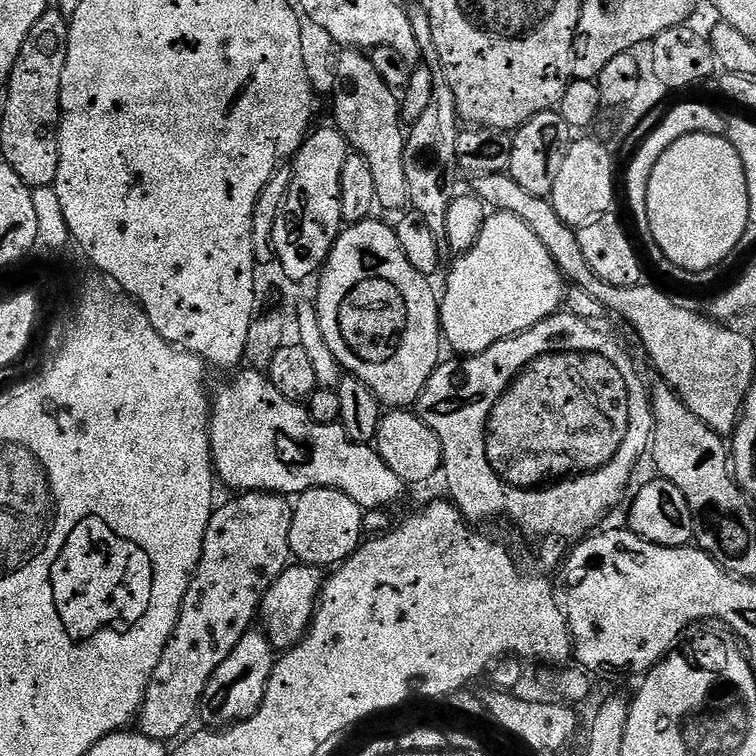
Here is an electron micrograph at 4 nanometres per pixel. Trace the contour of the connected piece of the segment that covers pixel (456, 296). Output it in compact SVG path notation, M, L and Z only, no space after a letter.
M493 211L488 221L482 226L482 234L470 251L455 257L456 265L448 272L448 285L439 297L440 331L443 339L453 348L453 353L461 357L477 356L485 352L494 342L511 340L519 332L527 332L547 316L555 316L561 311L566 291L566 280L554 258L534 238L534 230L522 222L522 218L514 218L509 212Z

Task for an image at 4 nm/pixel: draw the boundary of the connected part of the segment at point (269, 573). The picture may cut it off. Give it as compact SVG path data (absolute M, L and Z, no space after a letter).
M246 492L235 497L229 504L224 504L213 511L210 522L206 526L206 534L204 535L204 545L202 546L202 558L196 567L196 575L192 577L190 586L186 590L186 598L180 607L180 617L176 623L176 633L170 638L170 642L166 646L166 650L162 654L162 662L158 662L158 670L154 670L152 681L148 684L148 692L144 695L144 705L140 707L138 713L138 730L143 736L149 736L161 742L175 741L180 731L187 726L193 719L198 716L198 709L201 700L204 699L204 691L210 682L210 678L214 674L214 670L218 670L218 666L222 666L222 662L226 662L226 658L230 658L230 650L234 650L234 646L238 646L238 642L253 627L252 619L257 619L260 611L260 603L266 594L266 590L275 582L284 569L289 567L290 561L293 559L290 550L290 526L292 525L293 501L287 496L281 496L274 492Z

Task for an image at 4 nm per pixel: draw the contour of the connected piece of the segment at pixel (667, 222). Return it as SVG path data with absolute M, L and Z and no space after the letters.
M690 134L686 138L678 138L678 142L674 142L662 158L658 158L654 174L650 174L648 221L654 242L658 242L662 254L687 272L720 268L723 260L740 248L740 239L742 234L746 234L748 221L746 170L742 170L742 158L738 158L738 150L734 150L727 135Z

